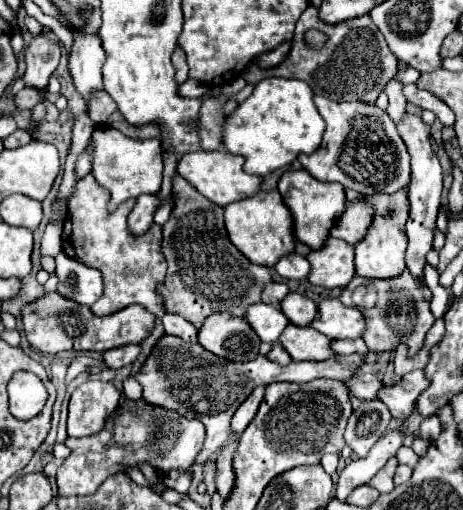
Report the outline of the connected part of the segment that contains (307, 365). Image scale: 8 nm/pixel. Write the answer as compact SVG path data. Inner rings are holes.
M164 336L152 350L142 370L136 374L136 380L142 384L144 388L142 398L148 404L178 410L178 414L186 418L196 418L206 426L206 442L196 460L196 464L206 464L208 456L226 444L230 436L230 418L256 386L260 384L268 386L272 382L300 384L316 378L348 380L362 364L364 364L364 356L358 354L338 356L338 360L326 360L326 362L290 362L288 366L270 362L262 354L250 362L232 362L204 350L200 344L188 344L176 336Z

